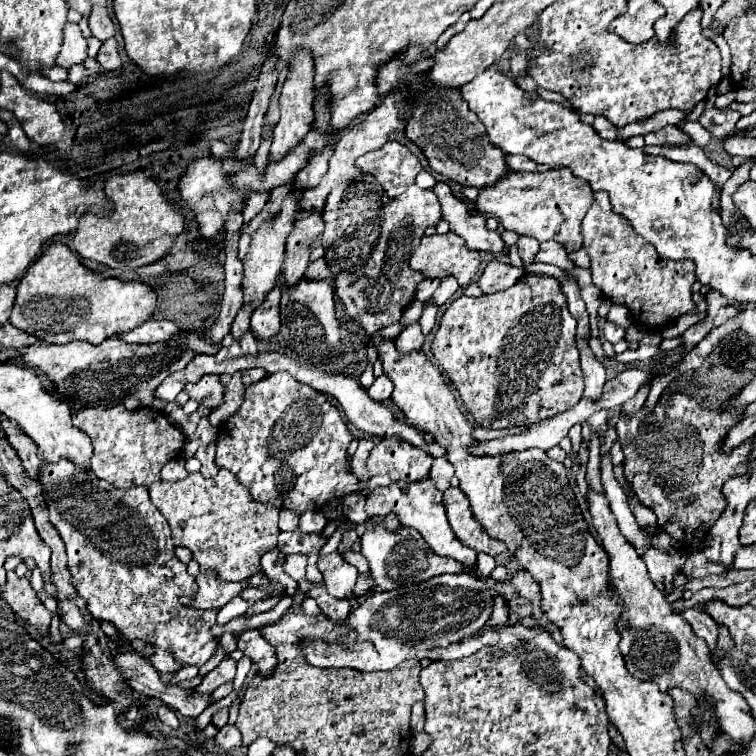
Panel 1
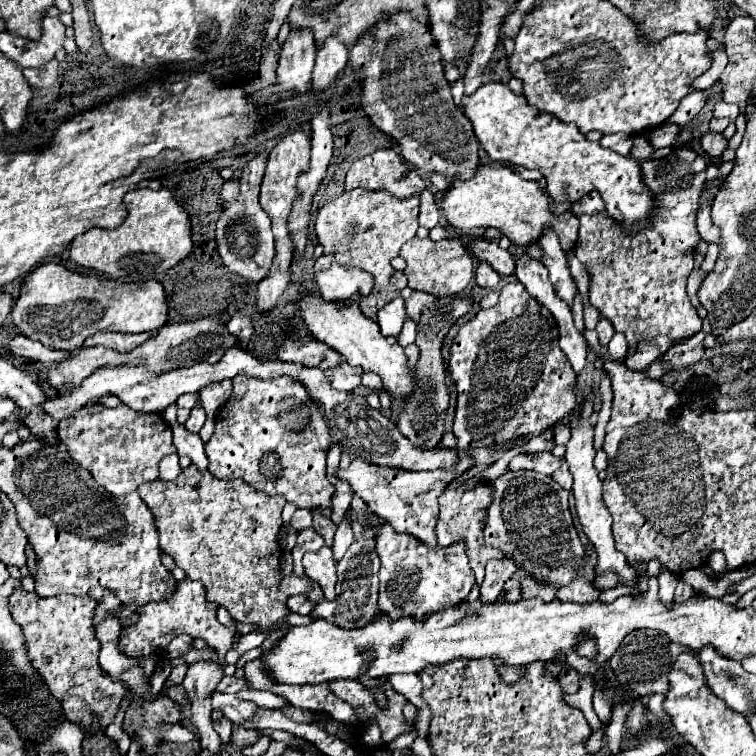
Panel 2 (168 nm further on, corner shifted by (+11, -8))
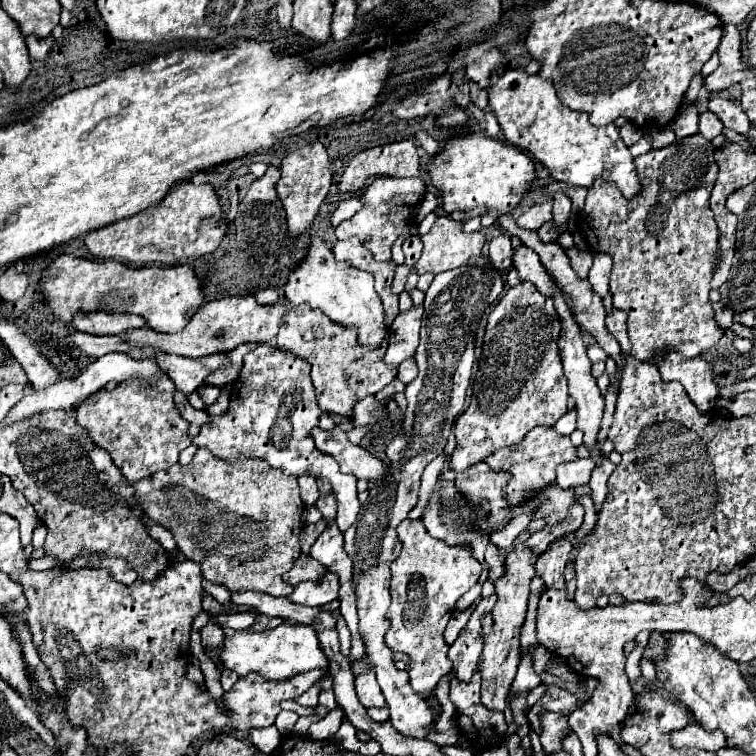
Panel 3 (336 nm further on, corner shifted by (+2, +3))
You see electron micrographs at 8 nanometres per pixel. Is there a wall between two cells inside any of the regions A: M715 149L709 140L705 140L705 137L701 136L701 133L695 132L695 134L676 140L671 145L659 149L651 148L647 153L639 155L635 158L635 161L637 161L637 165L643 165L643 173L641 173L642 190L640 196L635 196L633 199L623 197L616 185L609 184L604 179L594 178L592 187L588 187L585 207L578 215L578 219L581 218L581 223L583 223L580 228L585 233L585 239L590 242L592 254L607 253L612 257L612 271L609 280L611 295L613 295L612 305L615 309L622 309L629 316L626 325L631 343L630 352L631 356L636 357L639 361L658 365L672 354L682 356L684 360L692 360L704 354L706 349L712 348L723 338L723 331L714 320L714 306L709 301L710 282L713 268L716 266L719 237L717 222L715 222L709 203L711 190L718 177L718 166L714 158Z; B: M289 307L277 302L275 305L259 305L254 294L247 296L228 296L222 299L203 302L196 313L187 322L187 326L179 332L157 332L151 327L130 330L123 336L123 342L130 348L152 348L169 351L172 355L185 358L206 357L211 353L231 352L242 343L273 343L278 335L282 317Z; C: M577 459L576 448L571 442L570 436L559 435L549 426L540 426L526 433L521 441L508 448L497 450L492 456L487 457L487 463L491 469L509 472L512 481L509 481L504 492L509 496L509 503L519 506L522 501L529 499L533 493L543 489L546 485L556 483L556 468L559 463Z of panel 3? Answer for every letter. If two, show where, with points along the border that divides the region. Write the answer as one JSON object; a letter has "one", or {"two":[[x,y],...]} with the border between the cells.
{"A":"one","B":"one","C":"one"}

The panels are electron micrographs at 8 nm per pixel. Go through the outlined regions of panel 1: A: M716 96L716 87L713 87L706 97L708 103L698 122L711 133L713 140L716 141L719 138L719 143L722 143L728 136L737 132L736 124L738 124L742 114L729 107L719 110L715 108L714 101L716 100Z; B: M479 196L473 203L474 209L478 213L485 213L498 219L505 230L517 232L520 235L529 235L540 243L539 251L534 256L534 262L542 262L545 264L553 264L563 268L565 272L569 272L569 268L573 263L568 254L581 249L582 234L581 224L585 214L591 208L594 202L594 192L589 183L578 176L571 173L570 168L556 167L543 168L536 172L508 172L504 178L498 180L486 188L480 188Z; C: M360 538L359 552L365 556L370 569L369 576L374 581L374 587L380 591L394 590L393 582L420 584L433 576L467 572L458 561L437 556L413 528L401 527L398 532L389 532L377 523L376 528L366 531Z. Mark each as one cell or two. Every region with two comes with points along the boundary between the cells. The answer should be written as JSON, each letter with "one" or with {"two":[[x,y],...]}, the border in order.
{"A":"one","B":{"two":[[540,243],[548,240],[556,241],[568,253]]},"C":"one"}

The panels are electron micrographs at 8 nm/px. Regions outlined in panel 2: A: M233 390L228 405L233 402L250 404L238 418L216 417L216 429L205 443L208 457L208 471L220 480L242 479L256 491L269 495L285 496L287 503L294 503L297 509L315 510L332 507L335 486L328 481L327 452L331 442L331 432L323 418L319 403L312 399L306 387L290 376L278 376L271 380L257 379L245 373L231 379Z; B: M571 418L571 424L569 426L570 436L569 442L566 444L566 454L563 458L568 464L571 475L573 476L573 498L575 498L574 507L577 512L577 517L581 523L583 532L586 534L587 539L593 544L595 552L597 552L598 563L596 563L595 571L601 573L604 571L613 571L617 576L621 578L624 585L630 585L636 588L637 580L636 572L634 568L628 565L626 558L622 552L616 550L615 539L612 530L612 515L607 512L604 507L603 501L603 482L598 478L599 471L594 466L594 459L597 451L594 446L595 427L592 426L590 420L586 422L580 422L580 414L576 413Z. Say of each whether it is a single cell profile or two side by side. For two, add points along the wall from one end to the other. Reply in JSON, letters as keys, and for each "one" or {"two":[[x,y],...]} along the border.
{"A":"one","B":"one"}

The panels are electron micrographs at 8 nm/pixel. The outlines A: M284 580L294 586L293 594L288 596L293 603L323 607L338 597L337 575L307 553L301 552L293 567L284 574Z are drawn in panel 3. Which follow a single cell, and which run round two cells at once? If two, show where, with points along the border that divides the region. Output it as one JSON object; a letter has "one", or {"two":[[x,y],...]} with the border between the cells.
{"A":{"two":[[327,570],[320,579],[314,581],[302,580],[294,586]]}}

